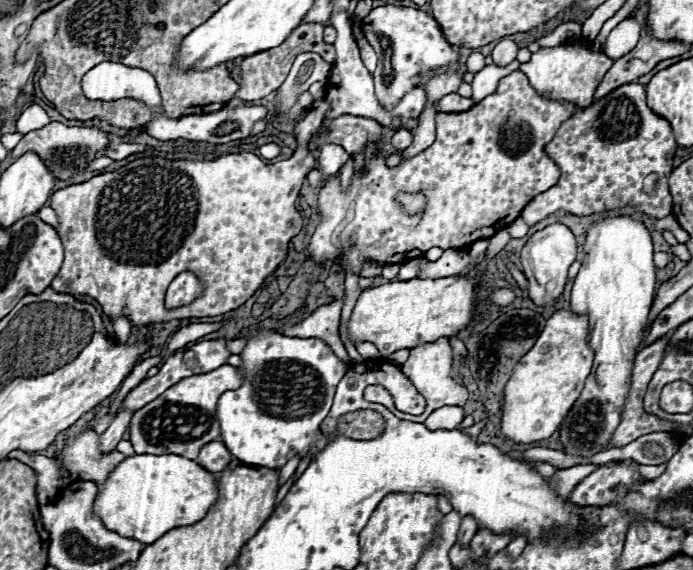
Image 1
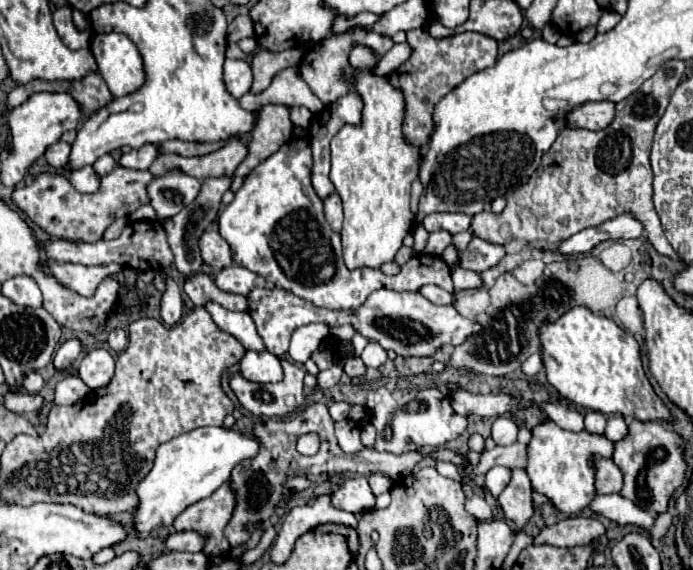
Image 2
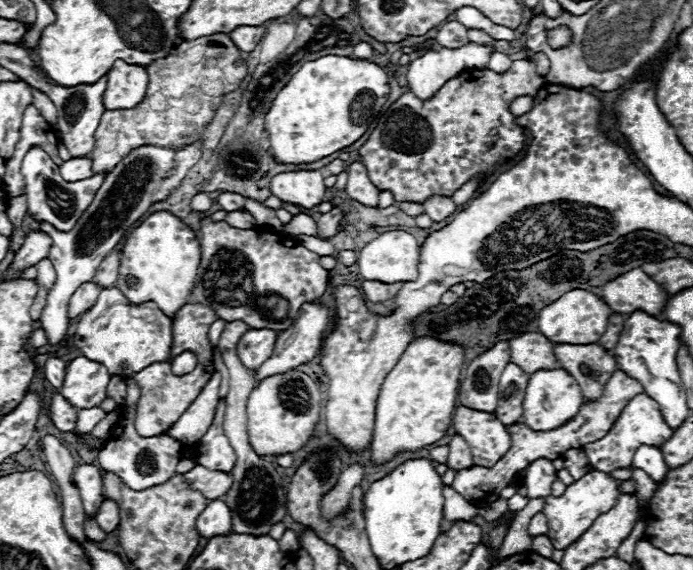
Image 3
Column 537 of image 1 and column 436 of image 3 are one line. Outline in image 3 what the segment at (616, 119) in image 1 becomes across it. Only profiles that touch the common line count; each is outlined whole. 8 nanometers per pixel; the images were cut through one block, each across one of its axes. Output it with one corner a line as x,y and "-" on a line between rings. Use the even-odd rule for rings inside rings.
432,196
422,206
424,206
424,212
434,222
442,222
442,220
446,220
448,216
452,216
456,212
456,206
454,206
452,198
446,198
446,196

